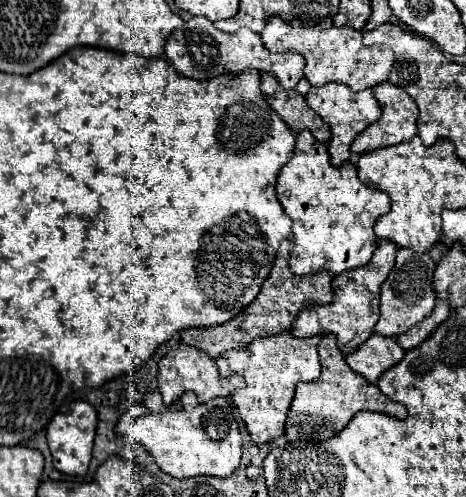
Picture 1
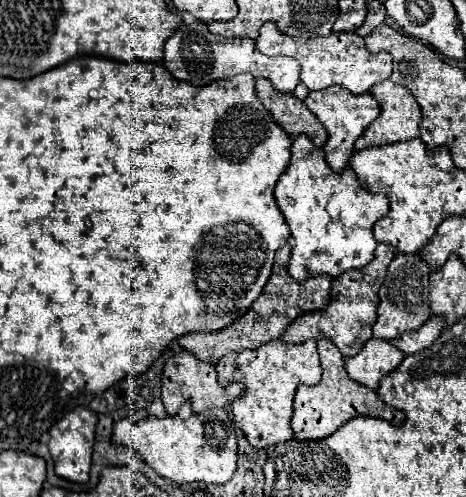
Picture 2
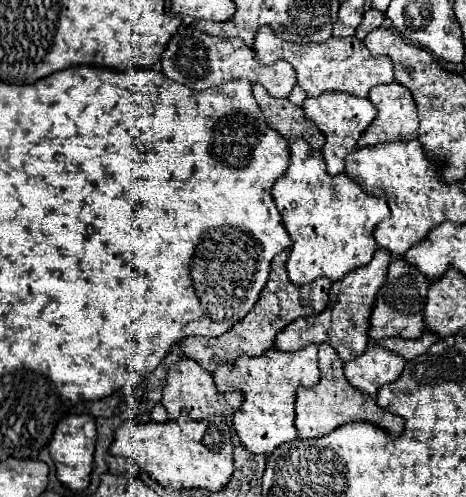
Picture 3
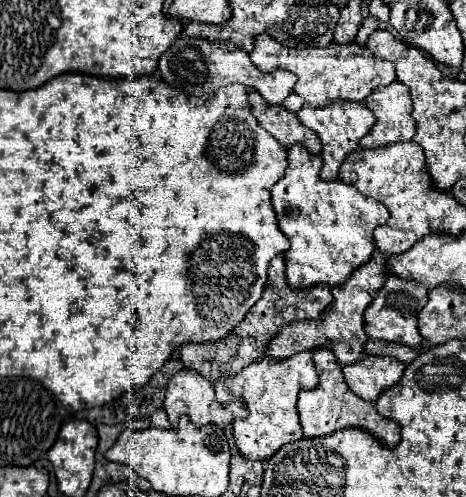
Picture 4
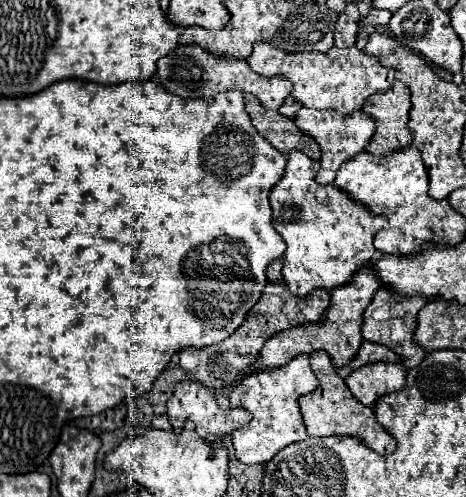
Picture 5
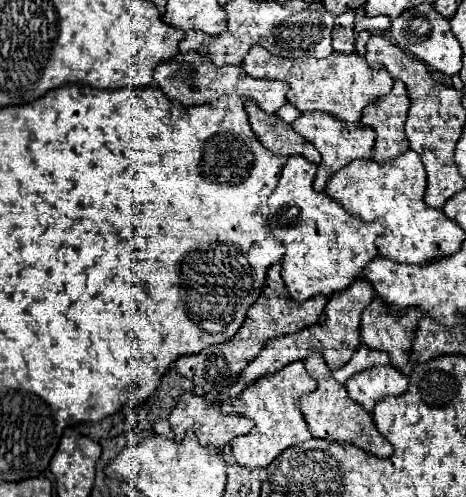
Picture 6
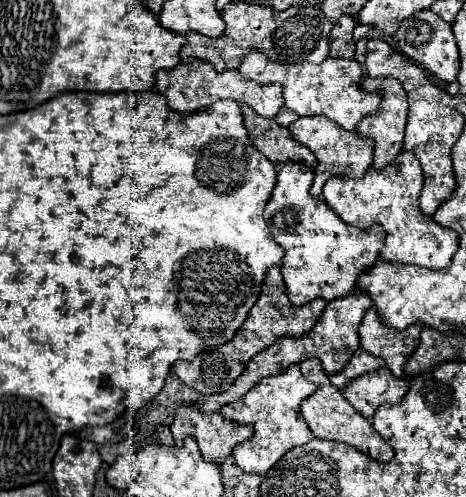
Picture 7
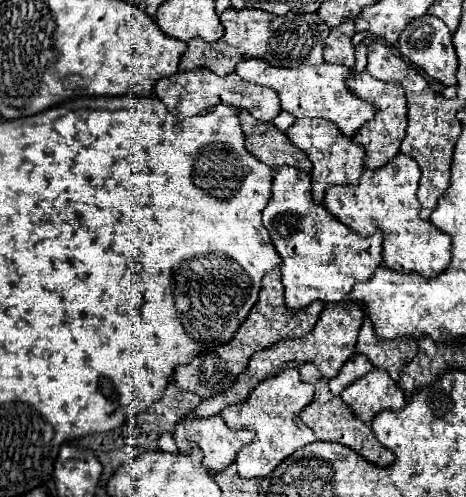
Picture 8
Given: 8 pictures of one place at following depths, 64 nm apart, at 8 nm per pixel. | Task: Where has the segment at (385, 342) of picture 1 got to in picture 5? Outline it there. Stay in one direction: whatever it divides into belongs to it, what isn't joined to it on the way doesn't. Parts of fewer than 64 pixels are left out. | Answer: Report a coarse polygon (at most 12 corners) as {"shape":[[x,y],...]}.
{"shape":[[378,362],[354,370],[346,384],[358,402],[406,384],[400,364]]}

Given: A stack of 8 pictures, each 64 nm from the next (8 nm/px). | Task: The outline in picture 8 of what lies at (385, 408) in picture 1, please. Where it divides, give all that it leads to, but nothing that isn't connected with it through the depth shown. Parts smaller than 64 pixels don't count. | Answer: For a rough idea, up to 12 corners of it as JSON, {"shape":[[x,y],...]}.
{"shape":[[302,364],[300,378],[314,400],[300,420],[316,440],[338,442],[376,466],[390,466],[368,424],[358,420],[316,366]]}

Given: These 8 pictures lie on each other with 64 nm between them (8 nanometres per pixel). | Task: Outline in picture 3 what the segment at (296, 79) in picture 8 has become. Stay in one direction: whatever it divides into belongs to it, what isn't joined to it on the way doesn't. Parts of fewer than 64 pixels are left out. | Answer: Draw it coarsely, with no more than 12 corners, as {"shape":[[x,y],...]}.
{"shape":[[268,26],[254,56],[288,62],[308,98],[366,98],[394,80],[392,60],[356,38],[294,44]]}

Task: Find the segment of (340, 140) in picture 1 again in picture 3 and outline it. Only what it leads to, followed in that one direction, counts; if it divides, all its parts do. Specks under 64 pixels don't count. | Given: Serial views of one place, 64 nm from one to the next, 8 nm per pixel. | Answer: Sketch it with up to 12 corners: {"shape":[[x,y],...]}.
{"shape":[[344,92],[306,98],[304,116],[318,126],[326,172],[344,158],[376,118],[368,98]]}

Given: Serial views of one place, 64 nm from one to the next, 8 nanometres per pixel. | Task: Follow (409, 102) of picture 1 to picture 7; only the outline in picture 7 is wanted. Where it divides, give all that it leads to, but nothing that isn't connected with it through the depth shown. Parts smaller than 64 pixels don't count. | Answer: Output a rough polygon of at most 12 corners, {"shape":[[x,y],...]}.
{"shape":[[364,76],[382,92],[376,116],[356,128],[374,140],[370,166],[380,170],[402,152],[408,100],[400,80]]}

